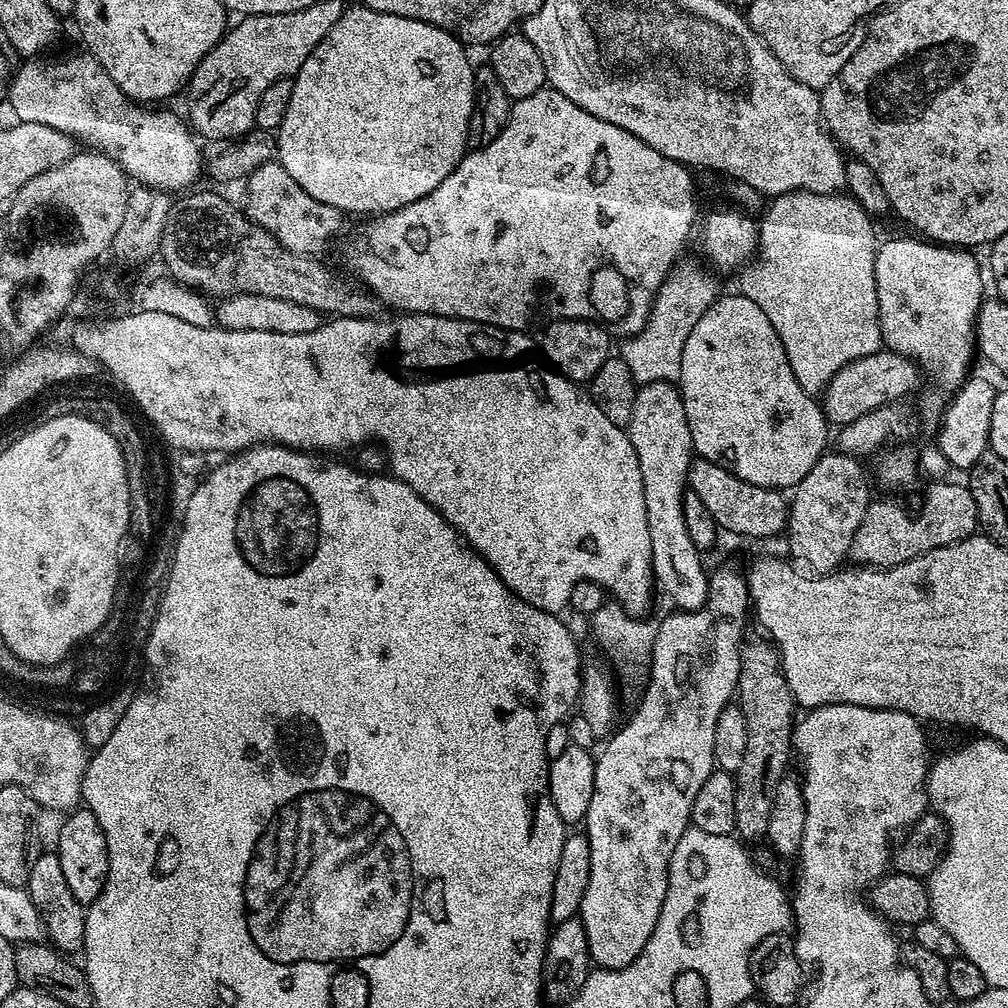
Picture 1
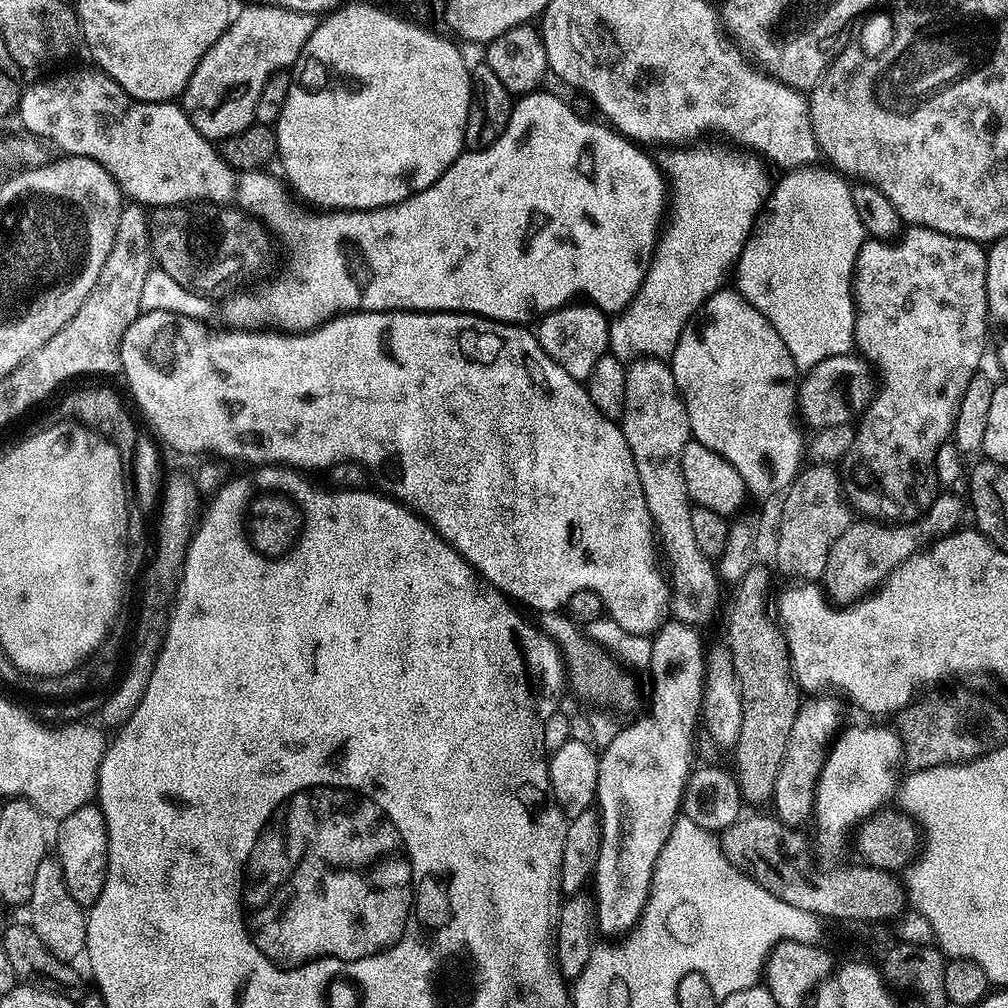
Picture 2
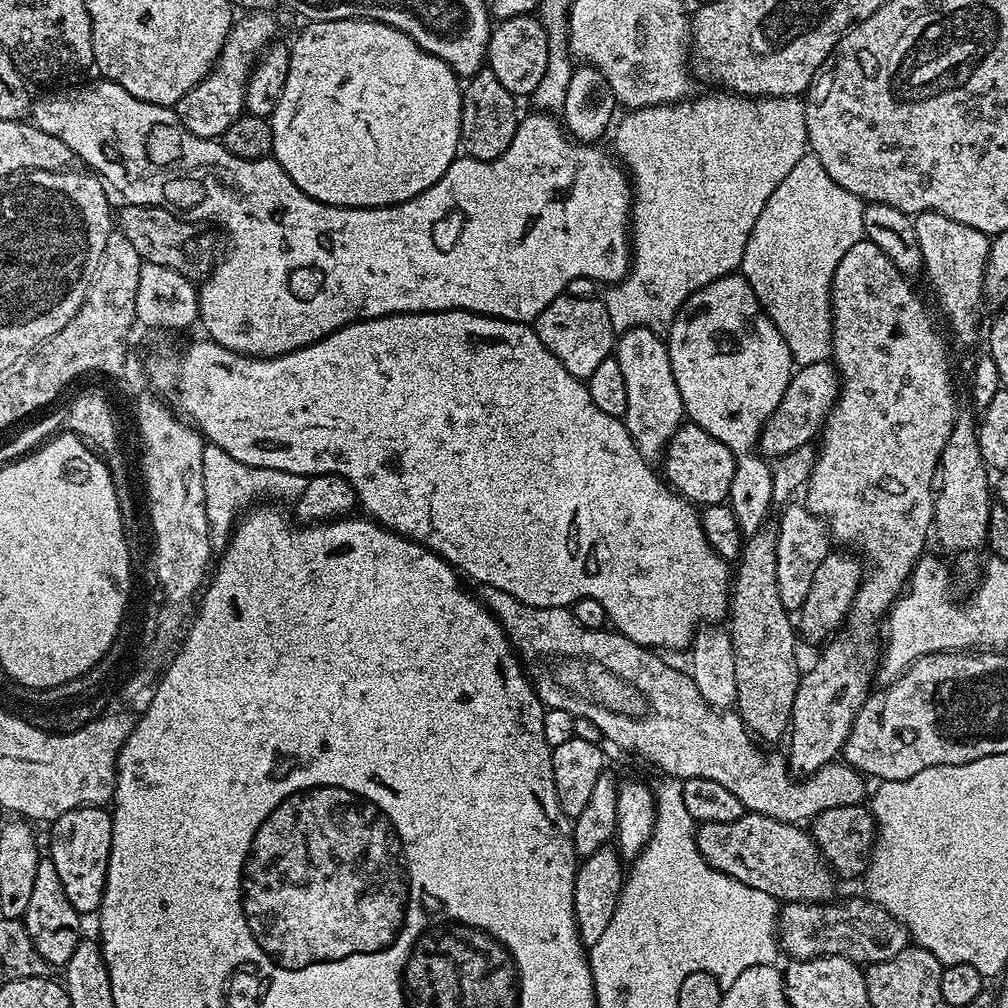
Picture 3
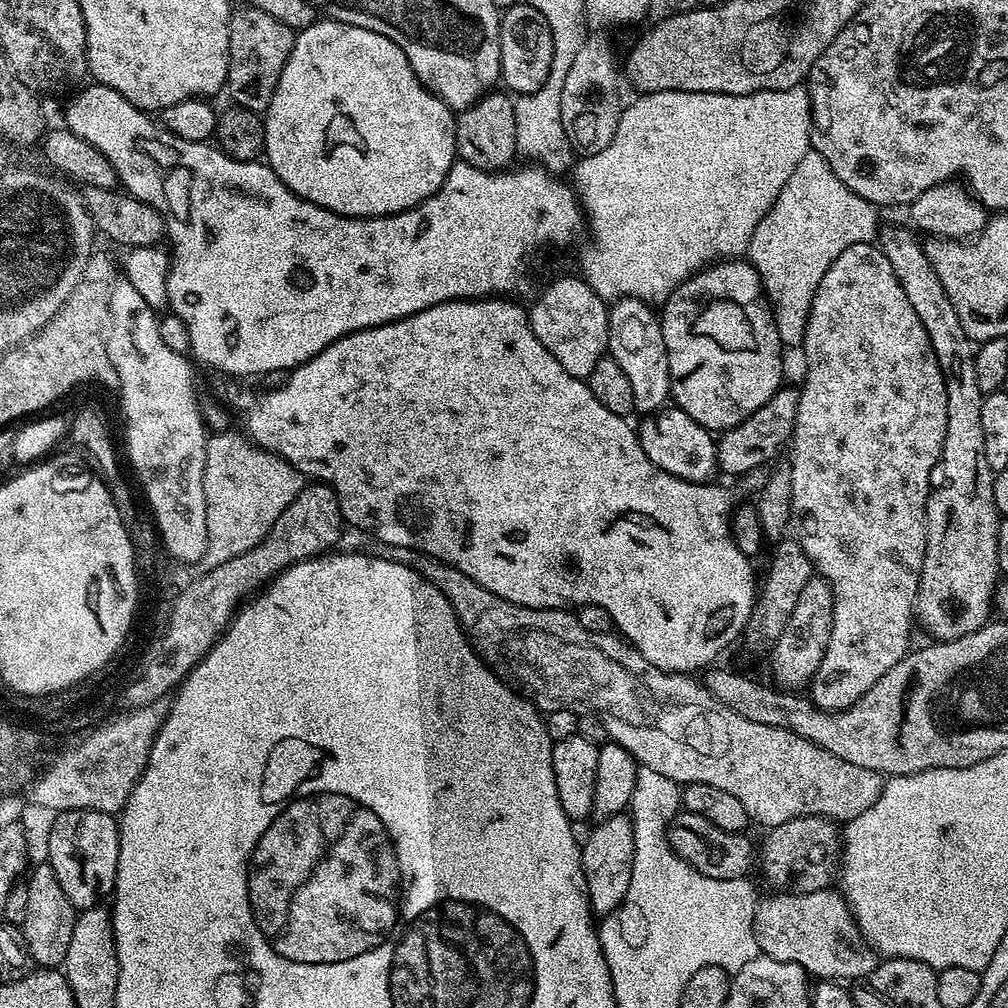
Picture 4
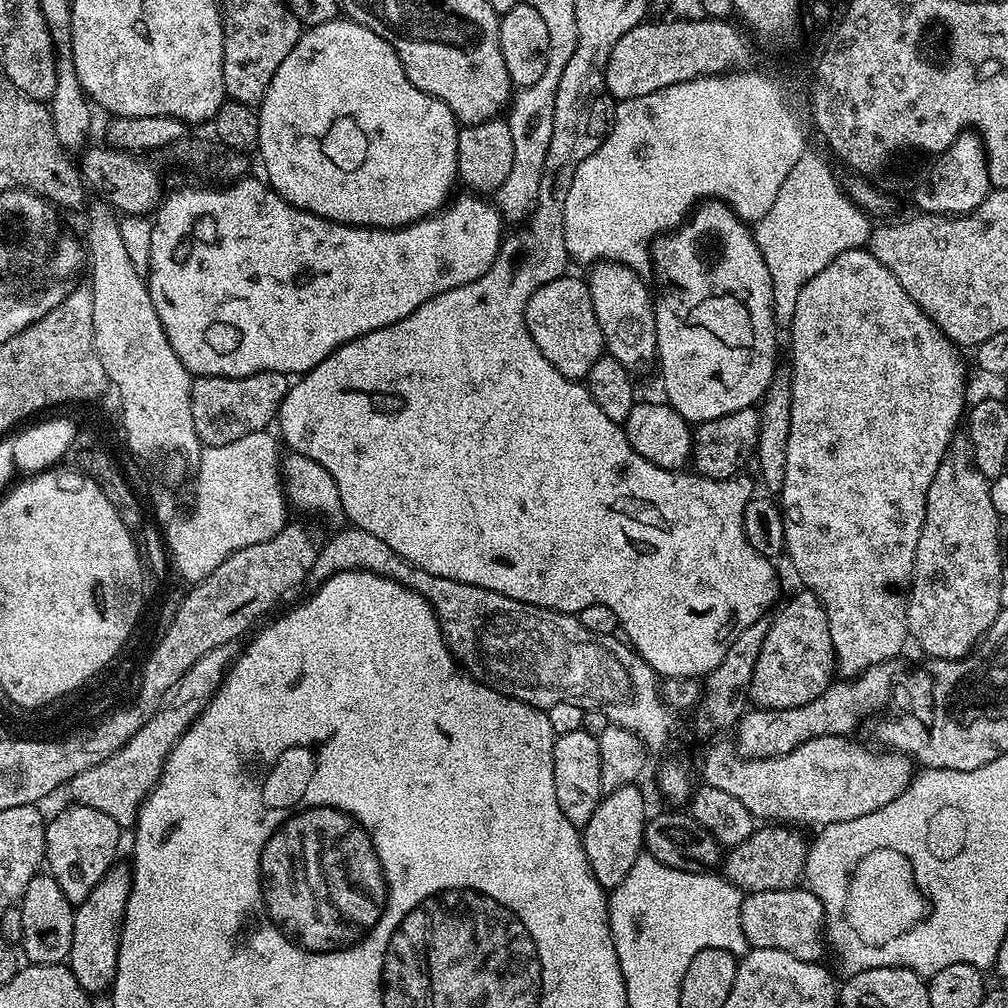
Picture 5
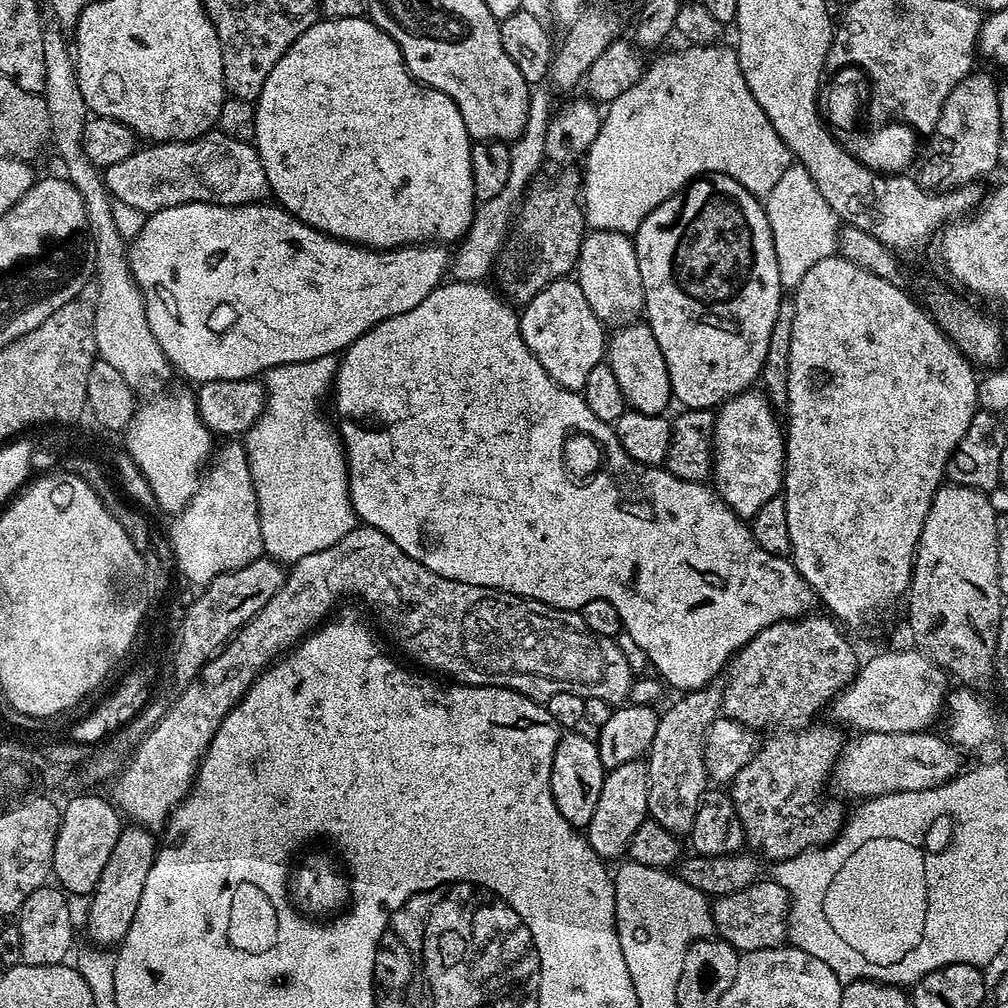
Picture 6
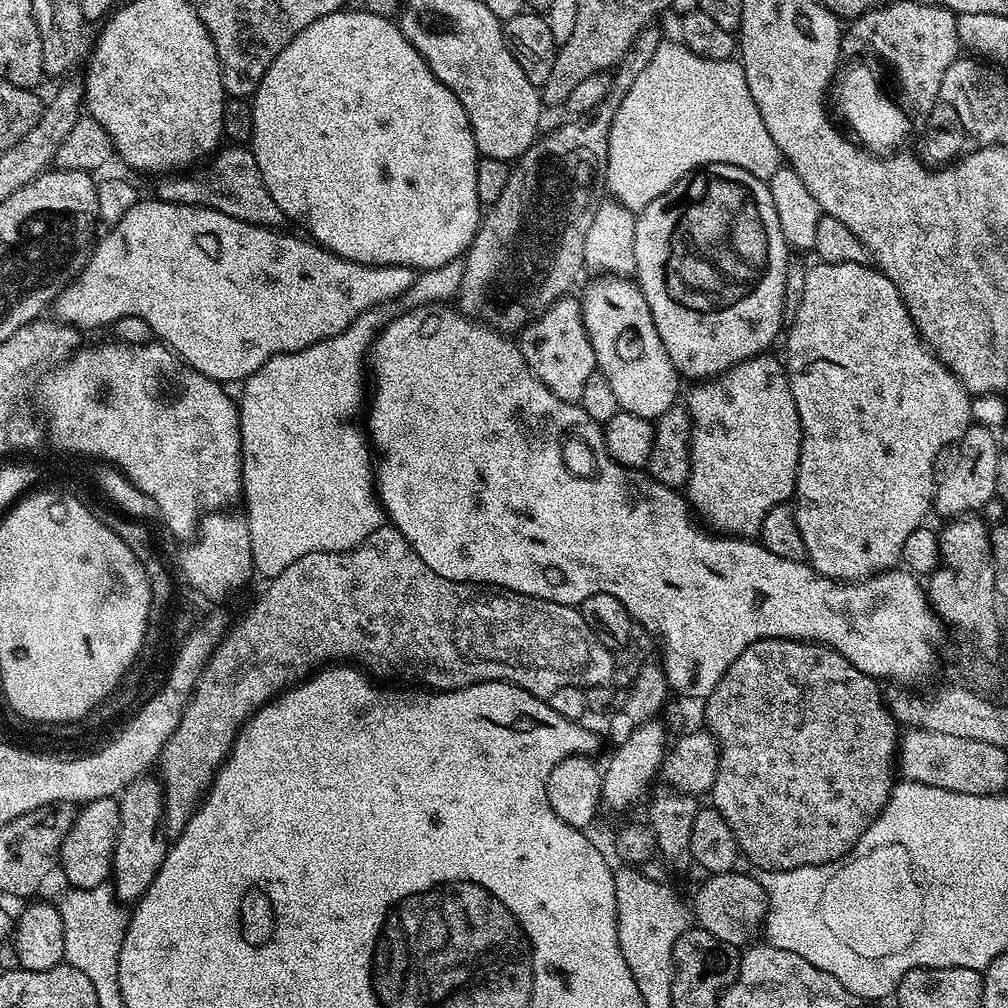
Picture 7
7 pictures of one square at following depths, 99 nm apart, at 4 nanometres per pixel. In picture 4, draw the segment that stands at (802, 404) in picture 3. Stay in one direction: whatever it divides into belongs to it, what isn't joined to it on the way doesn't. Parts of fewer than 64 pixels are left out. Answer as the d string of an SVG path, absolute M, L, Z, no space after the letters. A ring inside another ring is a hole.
M781 386L772 395L770 402L766 402L766 406L758 406L758 410L754 410L754 414L746 418L746 422L719 433L716 441L716 463L719 471L725 472L728 476L743 478L750 470L771 465L773 463L771 460L783 448L785 451L786 445L791 441L794 422L798 414L799 397L799 391L795 387Z

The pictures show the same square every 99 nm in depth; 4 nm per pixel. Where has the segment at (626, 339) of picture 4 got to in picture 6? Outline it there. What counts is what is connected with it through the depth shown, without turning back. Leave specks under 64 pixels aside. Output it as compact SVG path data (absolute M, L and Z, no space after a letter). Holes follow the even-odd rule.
M589 231L576 259L574 279L582 286L590 310L608 326L633 323L643 313L642 273L638 271L636 246L631 235L622 232Z

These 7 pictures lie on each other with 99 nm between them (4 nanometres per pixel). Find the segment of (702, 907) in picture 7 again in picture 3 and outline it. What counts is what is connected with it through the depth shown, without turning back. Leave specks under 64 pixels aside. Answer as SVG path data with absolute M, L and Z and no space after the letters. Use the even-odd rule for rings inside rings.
M867 898L861 900L844 900L841 904L837 902L825 902L823 904L789 904L785 903L778 912L778 944L781 949L784 948L789 952L792 960L809 960L810 958L818 958L819 956L841 956L842 958L850 958L856 964L867 966L869 964L877 964L878 962L886 962L890 958L894 958L894 954L902 954L904 948L909 947L910 937L908 931L902 926L902 922L898 922L898 918L894 918L881 904L874 904Z

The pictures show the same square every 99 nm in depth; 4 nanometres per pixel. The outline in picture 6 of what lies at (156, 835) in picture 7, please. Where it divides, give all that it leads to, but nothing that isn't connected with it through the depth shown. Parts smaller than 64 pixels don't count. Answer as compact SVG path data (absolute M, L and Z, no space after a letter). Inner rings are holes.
M121 827L118 842L114 842L114 854L110 854L110 862L106 862L102 878L98 878L98 886L87 901L88 936L93 945L118 946L126 938L126 930L130 930L130 922L134 922L134 913L138 911L138 902L146 887L146 878L150 875L150 866L154 866L157 847L157 837L147 828Z

